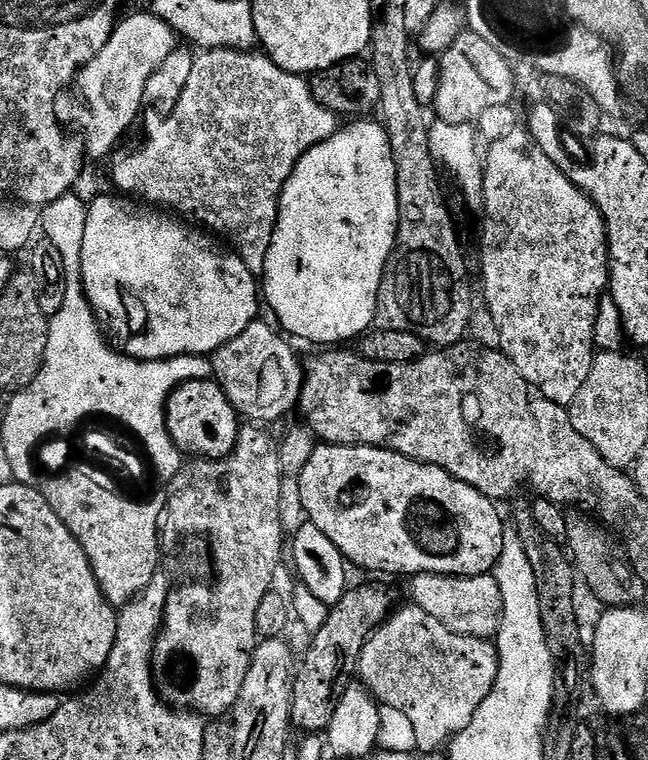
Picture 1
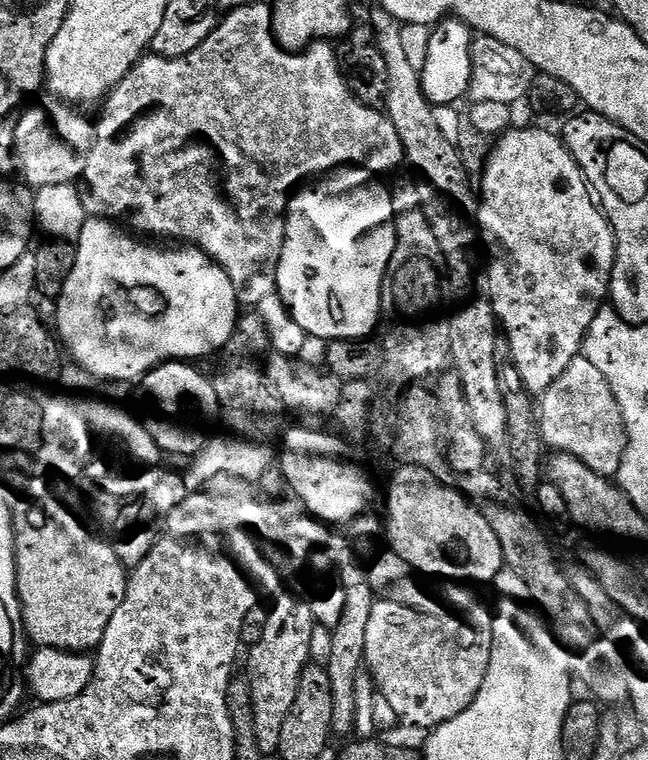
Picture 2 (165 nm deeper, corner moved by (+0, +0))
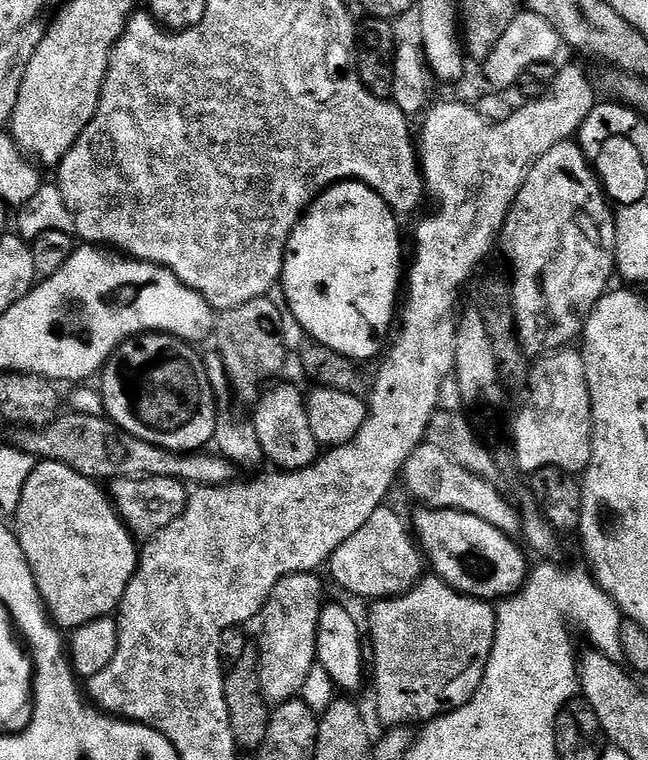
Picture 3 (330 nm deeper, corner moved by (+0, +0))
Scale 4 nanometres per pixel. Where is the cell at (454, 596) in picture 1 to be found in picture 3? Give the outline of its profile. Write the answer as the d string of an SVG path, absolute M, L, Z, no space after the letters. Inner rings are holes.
M385 506L374 510L370 522L366 522L354 538L346 538L346 542L334 550L326 568L332 571L332 580L338 587L367 602L375 602L405 596L415 588L425 575L426 560L410 535L409 525L408 528L404 525L403 518L391 506Z

